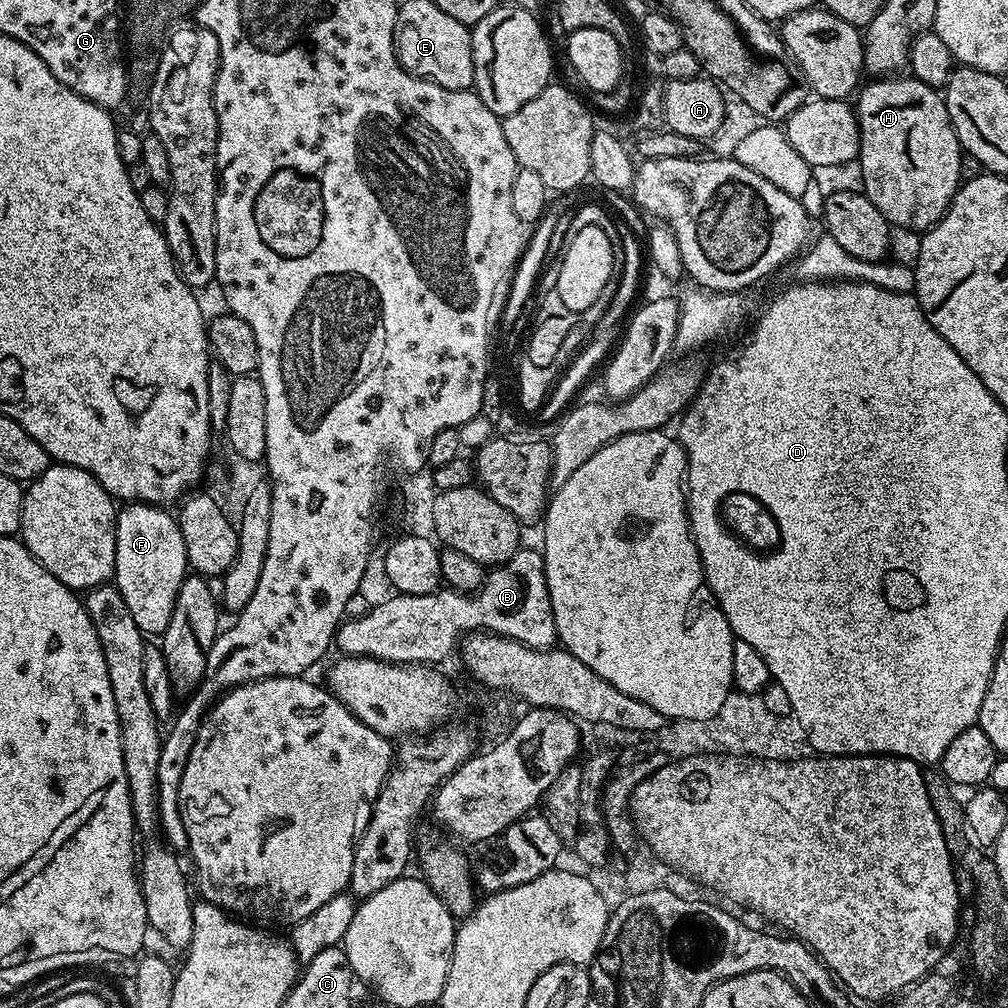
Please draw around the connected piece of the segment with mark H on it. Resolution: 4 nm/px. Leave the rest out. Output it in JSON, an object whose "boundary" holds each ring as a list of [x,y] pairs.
{"boundary":[[[896,74],[891,78],[876,78],[873,84],[865,83],[859,89],[860,101],[855,101],[856,121],[860,123],[860,176],[864,179],[864,195],[878,206],[889,225],[913,228],[923,234],[933,228],[950,206],[952,195],[960,187],[959,160],[962,153],[950,114],[944,105],[944,97],[937,89],[908,74]]]}

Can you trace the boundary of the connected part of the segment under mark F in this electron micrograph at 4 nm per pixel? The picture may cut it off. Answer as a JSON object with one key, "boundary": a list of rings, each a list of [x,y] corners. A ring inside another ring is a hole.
{"boundary":[[[128,502],[116,514],[116,589],[126,598],[130,615],[145,637],[159,637],[170,626],[178,586],[189,575],[186,542],[182,542],[179,519],[167,507]]]}

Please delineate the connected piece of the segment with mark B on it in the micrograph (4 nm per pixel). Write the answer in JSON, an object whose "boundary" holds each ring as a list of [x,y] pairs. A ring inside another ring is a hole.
{"boundary":[[[521,547],[506,563],[493,567],[473,595],[449,588],[439,588],[427,595],[394,594],[384,604],[371,607],[367,614],[343,621],[337,628],[336,646],[343,655],[374,657],[392,664],[438,664],[451,652],[453,655],[460,637],[475,631],[510,637],[534,649],[550,648],[557,643],[553,603],[545,580],[544,555],[539,549]]]}

